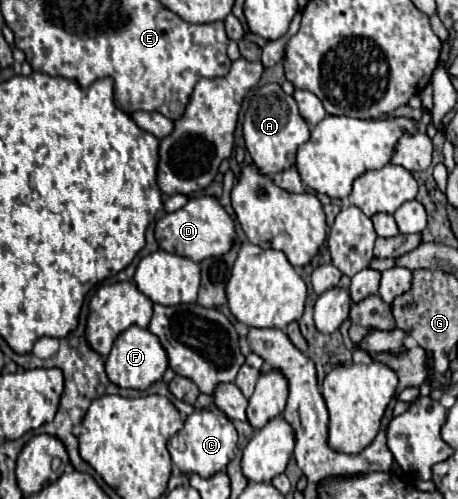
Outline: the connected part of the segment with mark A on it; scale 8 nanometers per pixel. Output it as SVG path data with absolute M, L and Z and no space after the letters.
M268 83L254 91L244 119L244 141L252 163L262 175L274 175L294 167L296 149L310 139L310 127L298 113L292 95L286 95L280 85Z

